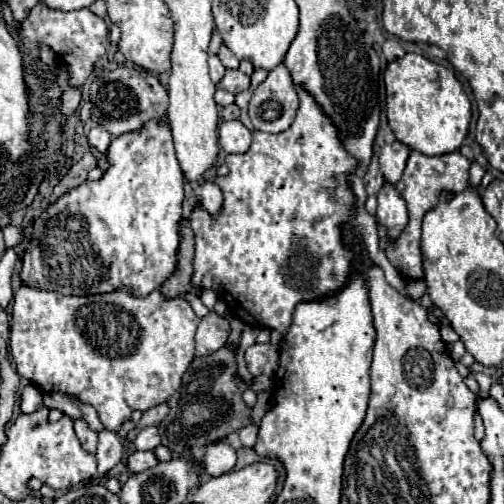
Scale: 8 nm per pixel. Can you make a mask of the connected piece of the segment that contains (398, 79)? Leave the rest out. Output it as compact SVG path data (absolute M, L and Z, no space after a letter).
M406 53L402 59L388 63L384 83L388 123L400 143L424 155L444 155L460 149L472 111L468 95L452 71L418 53Z

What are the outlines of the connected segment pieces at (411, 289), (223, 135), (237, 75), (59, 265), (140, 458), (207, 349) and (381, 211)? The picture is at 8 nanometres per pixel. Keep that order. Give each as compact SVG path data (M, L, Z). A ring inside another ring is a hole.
M406 279L406 289L408 289L410 299L420 299L424 295L424 291L426 291L426 283L422 279L418 279L418 281Z
M224 121L220 125L220 145L226 153L246 153L252 133L240 121Z
M238 69L236 71L226 71L226 75L222 77L220 83L216 83L218 89L224 89L224 91L230 91L230 93L240 93L240 91L246 91L250 87L250 77L240 73Z
M152 119L152 121L146 121L140 131L118 135L110 143L106 159L108 159L110 167L98 181L80 183L76 189L64 193L56 203L50 203L48 209L42 211L40 219L34 221L34 233L28 241L26 253L22 257L22 271L20 271L20 277L28 287L56 291L56 293L62 293L62 295L96 295L96 293L112 293L116 289L128 287L128 291L134 297L146 297L148 293L160 289L168 281L168 277L172 277L176 273L176 267L178 267L176 253L178 253L178 247L180 247L180 223L182 223L182 201L184 201L184 175L182 175L182 169L176 161L172 131L170 131L168 121L166 119Z
M136 451L136 453L132 453L132 455L128 457L128 461L126 461L126 465L128 465L128 469L130 469L132 473L146 471L146 469L154 467L156 463L158 463L158 459L156 459L154 451Z
M210 311L206 317L200 319L196 331L196 357L206 357L224 347L228 335L230 335L230 323L218 313Z
M384 183L384 187L378 191L376 197L378 197L378 211L376 211L378 223L382 223L388 229L390 237L398 237L398 233L408 223L406 201L392 183Z

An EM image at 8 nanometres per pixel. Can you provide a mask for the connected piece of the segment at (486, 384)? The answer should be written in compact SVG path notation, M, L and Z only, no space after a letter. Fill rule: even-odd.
M482 372L482 373L476 373L475 379L479 384L479 392L477 394L478 397L480 398L488 397L489 395L488 393L492 385L492 378Z

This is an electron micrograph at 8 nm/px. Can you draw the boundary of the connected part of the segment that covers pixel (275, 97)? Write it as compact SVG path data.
M278 65L256 87L248 105L248 115L256 131L282 133L292 125L298 103L296 85L288 69L284 65Z

